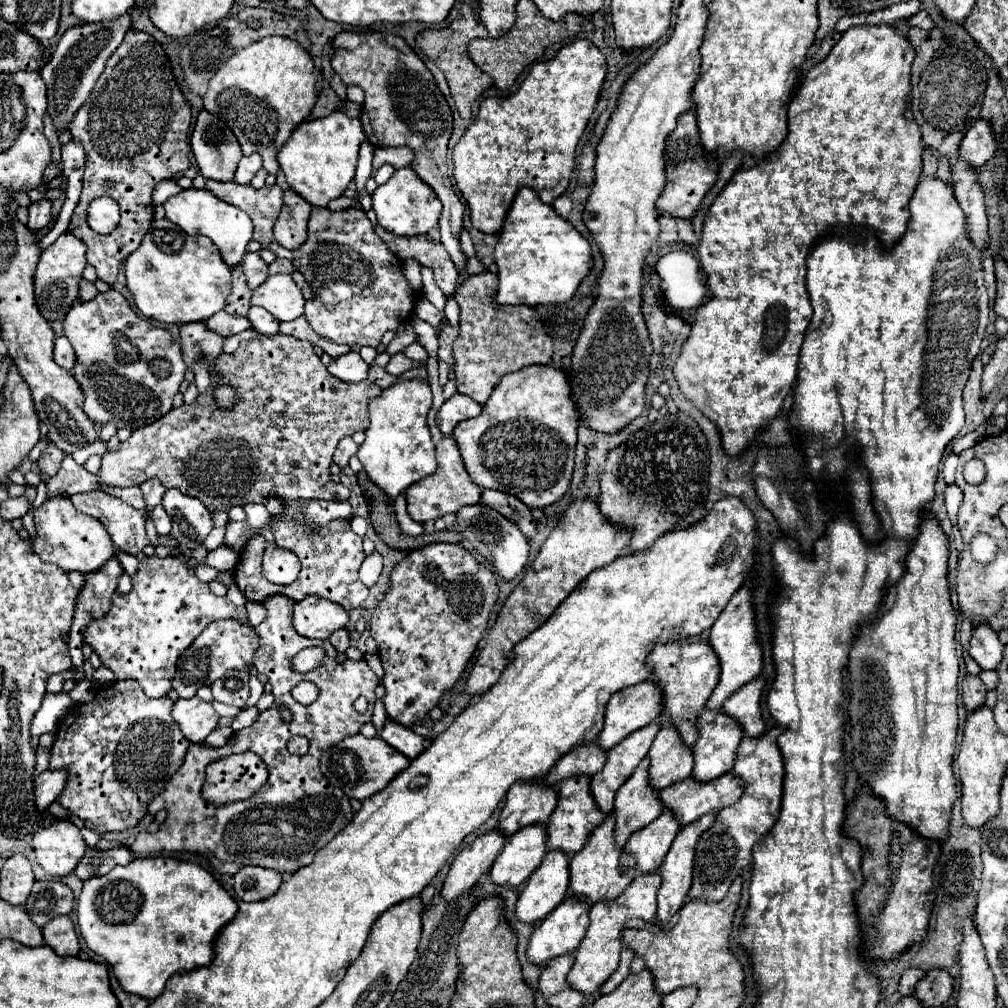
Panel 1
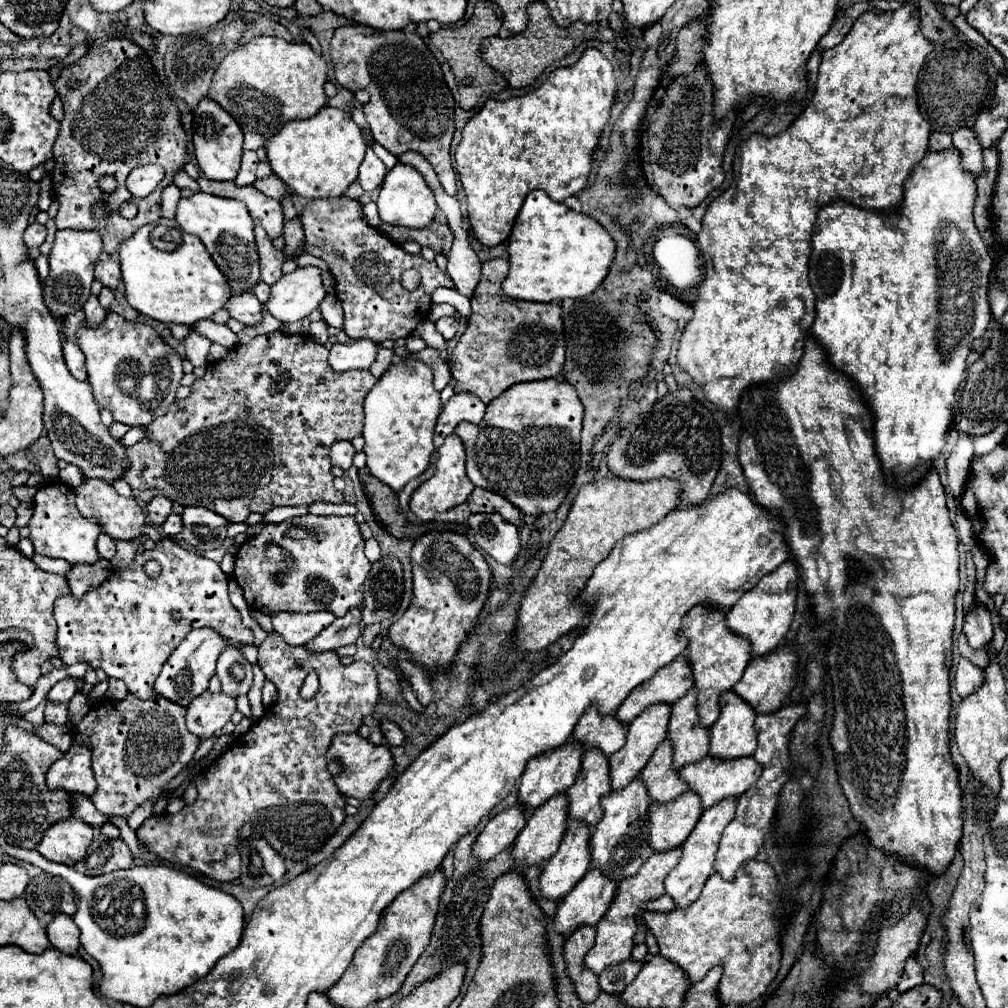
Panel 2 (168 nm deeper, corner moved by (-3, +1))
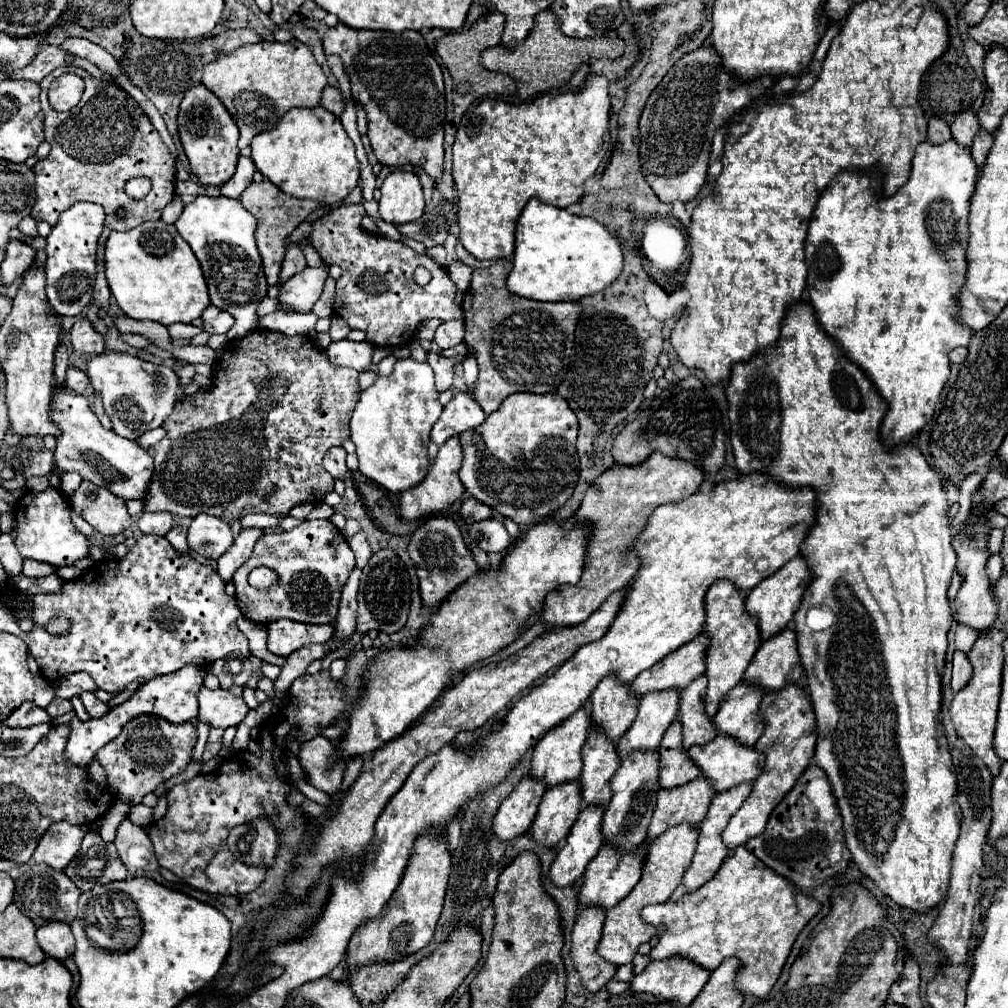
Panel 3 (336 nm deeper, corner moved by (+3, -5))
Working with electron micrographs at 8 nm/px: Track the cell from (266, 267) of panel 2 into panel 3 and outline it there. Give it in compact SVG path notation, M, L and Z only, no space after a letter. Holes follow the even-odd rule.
M263 179L261 183L251 183L243 193L241 193L241 203L243 207L253 213L259 221L257 227L257 247L259 253L263 257L263 271L265 277L269 281L269 285L277 285L279 283L279 271L281 271L281 263L285 259L285 251L289 245L293 245L289 241L289 235L297 229L297 225L301 221L305 221L311 213L319 211L321 207L325 207L321 201L309 201L309 199L295 199L287 193L283 193L279 187L275 187L271 181Z

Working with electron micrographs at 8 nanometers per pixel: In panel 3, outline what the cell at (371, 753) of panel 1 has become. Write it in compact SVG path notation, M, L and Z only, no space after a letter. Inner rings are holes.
M315 735L309 741L301 743L297 755L303 771L309 777L309 783L329 795L333 795L339 789L345 771L345 763L335 763L331 769L327 769L327 765L331 765L333 755L335 755L335 745L323 735Z

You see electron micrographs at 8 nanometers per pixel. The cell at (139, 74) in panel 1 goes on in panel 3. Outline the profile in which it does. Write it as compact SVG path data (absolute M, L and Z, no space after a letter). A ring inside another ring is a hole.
M67 65L55 69L45 77L41 85L41 109L45 113L45 141L51 145L51 151L45 159L37 161L33 167L37 179L37 201L31 209L31 217L35 221L47 221L49 225L57 225L59 213L77 203L77 191L81 201L93 201L105 207L105 233L101 233L99 249L97 249L97 281L93 287L95 301L99 307L109 309L109 287L105 279L103 267L103 245L111 231L127 231L143 223L157 221L161 217L163 207L175 195L175 171L177 161L163 143L161 135L155 131L151 121L143 115L139 105L117 85L105 85L91 77L85 69ZM63 73L77 73L85 81L85 91L81 101L67 113L59 113L51 109L47 101L47 89L51 81ZM133 177L151 179L151 195L147 199L131 199L125 193L125 183ZM119 209L125 209L125 217L117 215Z

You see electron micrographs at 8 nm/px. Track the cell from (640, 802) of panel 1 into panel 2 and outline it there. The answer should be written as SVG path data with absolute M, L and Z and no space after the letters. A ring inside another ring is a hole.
M661 743L649 763L639 773L639 779L647 787L647 795L657 803L671 803L681 793L687 791L683 783L679 783L679 773L671 771L671 743Z

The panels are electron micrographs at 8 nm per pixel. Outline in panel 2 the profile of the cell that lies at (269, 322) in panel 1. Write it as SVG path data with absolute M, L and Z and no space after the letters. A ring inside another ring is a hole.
M253 293L243 295L231 295L229 303L225 305L229 315L245 325L257 325L263 321L263 305Z

